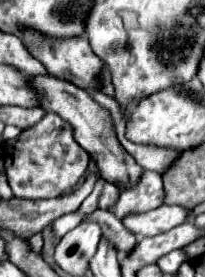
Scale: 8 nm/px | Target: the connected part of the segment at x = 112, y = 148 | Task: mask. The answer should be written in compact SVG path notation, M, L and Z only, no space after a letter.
M50 74L34 76L32 80L34 80L34 88L38 88L38 92L40 92L42 108L56 112L58 116L62 116L64 120L68 120L72 124L76 142L82 148L86 148L86 152L90 152L90 156L96 160L102 178L106 182L112 182L112 184L134 186L142 174L142 168L136 164L136 160L118 142L114 120L112 120L110 112L106 108L102 108L86 90L82 90L82 88L78 88L66 80L58 80Z

